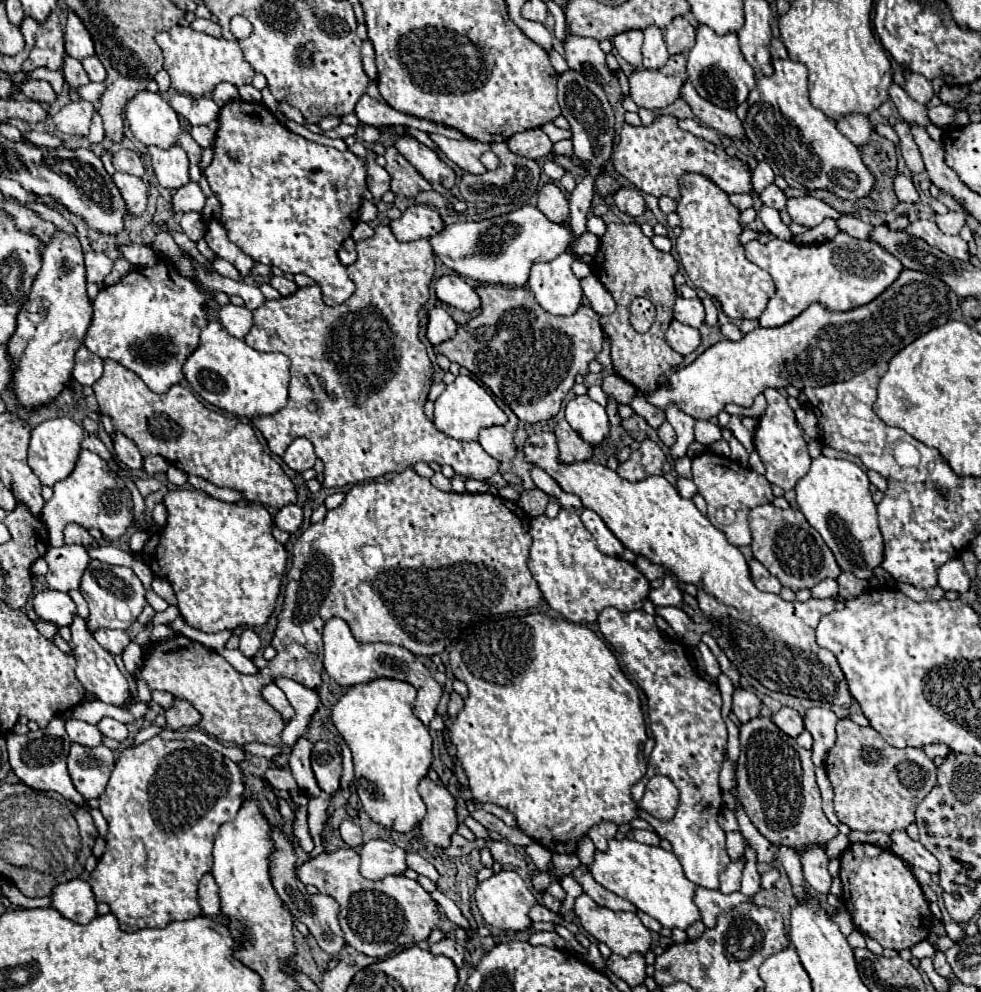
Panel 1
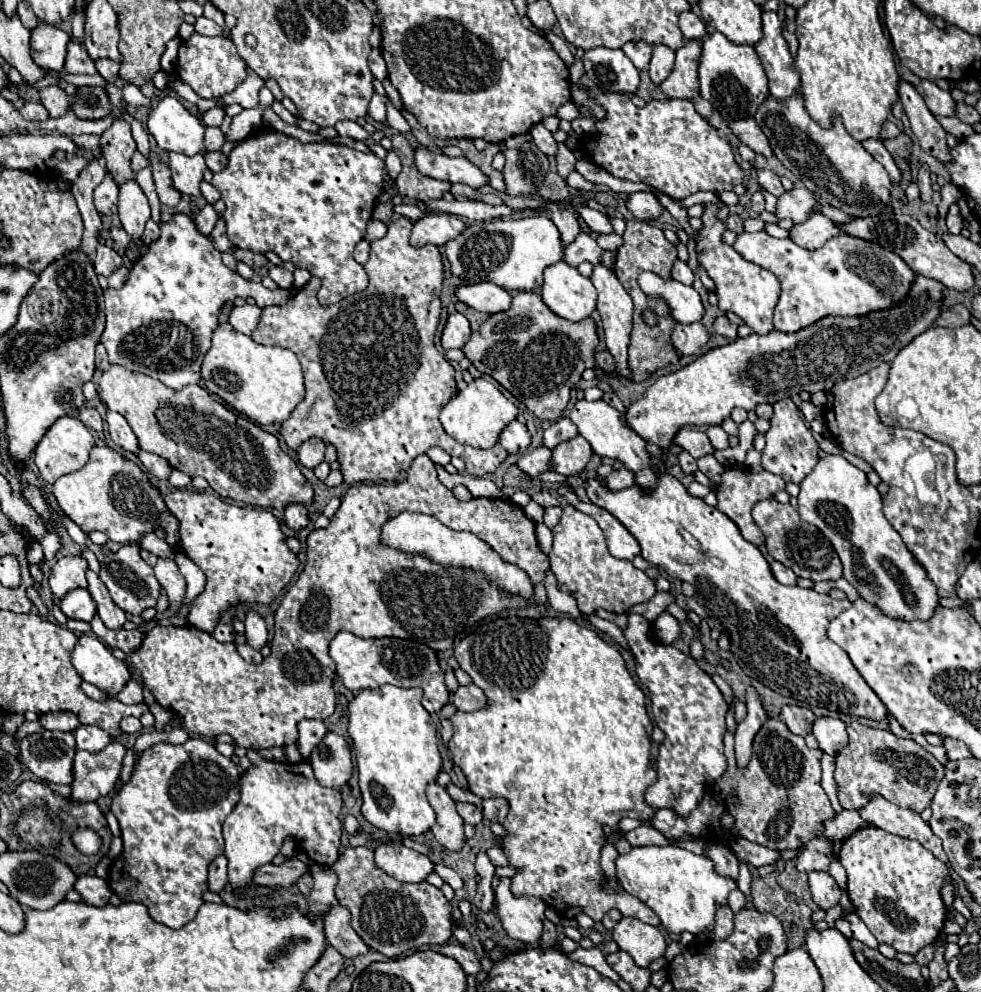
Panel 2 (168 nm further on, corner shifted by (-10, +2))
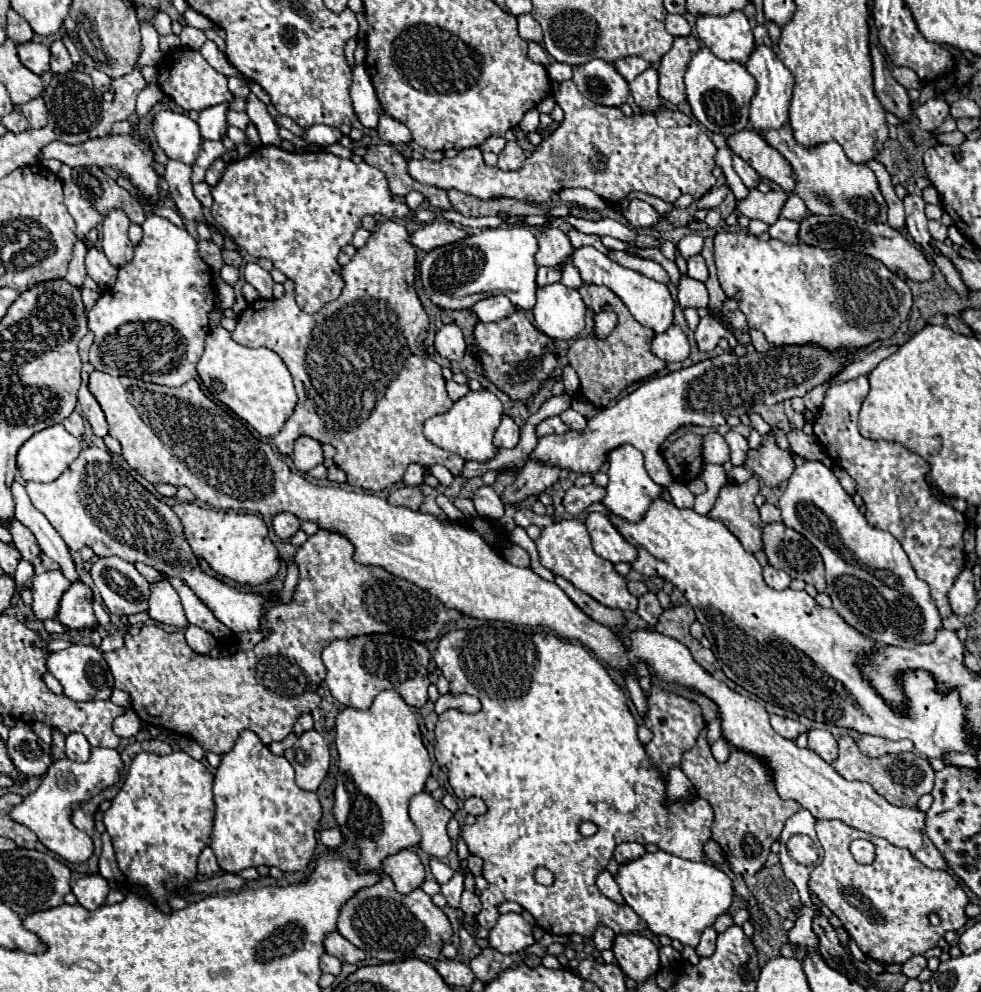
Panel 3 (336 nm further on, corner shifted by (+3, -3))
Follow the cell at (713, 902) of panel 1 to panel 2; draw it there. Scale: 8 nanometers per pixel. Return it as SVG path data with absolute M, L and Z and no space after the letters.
M719 906L715 916L713 936L715 940L721 940L721 938L727 938L731 932L733 932L733 912L729 906Z

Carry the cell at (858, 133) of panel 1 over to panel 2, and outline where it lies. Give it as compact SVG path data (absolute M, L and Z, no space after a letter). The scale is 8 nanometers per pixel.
M865 140L865 142L863 142L863 148L865 148L877 162L881 162L881 164L885 166L885 170L887 170L887 174L889 174L889 178L891 178L893 184L901 182L901 170L897 168L893 156L887 152L887 148L883 146L883 142L879 142L879 140Z

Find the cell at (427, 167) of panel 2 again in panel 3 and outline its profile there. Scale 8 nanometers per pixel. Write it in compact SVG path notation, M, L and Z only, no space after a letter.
M562 81L554 101L562 107L564 121L538 145L520 171L488 167L484 165L482 151L470 147L462 149L454 159L410 159L410 177L440 189L458 189L478 199L514 197L528 203L548 203L550 195L562 187L588 187L608 203L620 203L632 191L674 203L684 193L700 199L716 185L716 177L712 175L716 167L716 145L682 111L662 107L658 113L626 117L620 107L598 105L584 97L574 81Z

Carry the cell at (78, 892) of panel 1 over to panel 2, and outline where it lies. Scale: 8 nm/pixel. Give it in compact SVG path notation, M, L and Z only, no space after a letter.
M81 876L75 884L75 890L83 896L83 902L91 906L105 906L113 894L107 880L99 876Z

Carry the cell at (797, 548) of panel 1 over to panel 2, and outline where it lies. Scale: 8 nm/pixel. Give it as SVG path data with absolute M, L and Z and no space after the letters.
M763 500L753 508L753 520L765 534L767 552L791 568L801 578L811 578L813 582L819 580L837 580L841 578L841 560L833 550L831 542L811 524L803 522L791 504L779 504L775 500Z

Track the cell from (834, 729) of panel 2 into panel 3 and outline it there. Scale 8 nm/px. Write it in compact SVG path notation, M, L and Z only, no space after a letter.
M810 729L808 731L808 749L818 753L826 763L832 763L838 755L838 743L826 729Z

